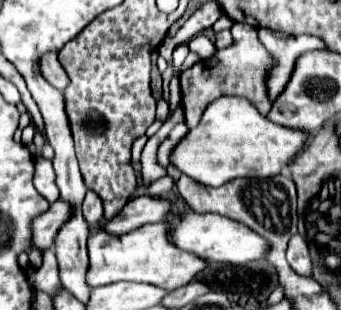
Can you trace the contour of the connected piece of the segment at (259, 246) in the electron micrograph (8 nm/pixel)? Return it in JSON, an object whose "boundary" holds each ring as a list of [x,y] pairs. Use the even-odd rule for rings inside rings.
{"boundary":[[[192,209],[176,213],[180,221],[174,225],[174,231],[170,233],[170,241],[186,251],[196,253],[202,259],[216,261],[216,263],[232,263],[232,265],[242,265],[250,261],[264,259],[266,253],[270,251],[270,243],[256,235],[250,227],[232,221],[228,217],[220,217],[216,213],[196,213]]]}

